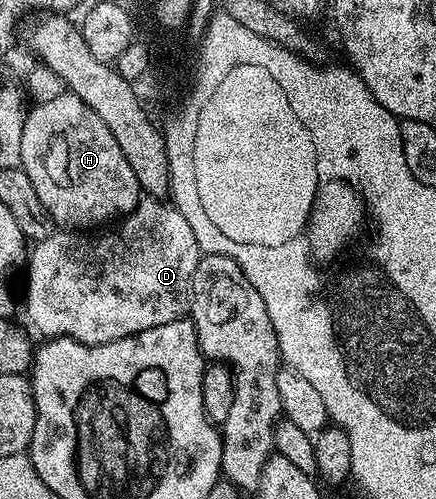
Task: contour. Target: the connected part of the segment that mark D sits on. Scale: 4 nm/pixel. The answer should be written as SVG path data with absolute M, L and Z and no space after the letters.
M143 197L119 225L119 231L111 231L108 235L59 229L30 248L25 263L27 315L43 337L101 345L145 329L157 329L157 325L169 325L169 321L177 321L188 314L191 278L201 254L197 237L193 237L193 229L189 229L189 221L185 221L170 202Z

